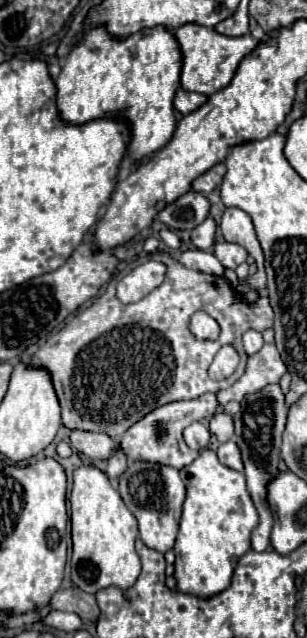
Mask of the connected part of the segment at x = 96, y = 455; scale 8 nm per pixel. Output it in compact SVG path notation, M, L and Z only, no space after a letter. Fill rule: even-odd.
M72 431L70 443L78 453L84 453L90 459L108 459L114 451L116 443L106 433L90 433L90 431Z

